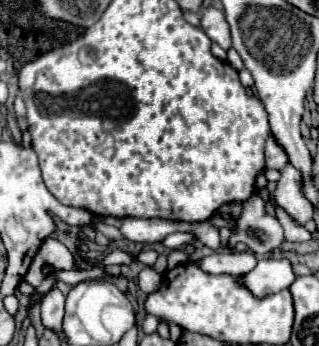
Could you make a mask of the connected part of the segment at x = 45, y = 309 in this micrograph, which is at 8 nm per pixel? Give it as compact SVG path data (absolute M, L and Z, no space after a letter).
M57 282L53 288L41 298L41 320L45 328L61 330L61 316L65 314L65 296L57 288Z

